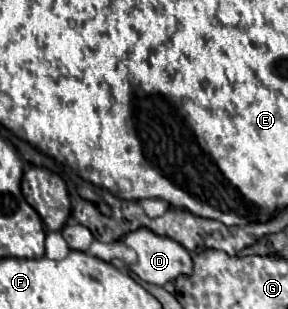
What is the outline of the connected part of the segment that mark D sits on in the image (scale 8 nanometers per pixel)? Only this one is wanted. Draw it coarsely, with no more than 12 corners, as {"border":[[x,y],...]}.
{"border":[[140,228],[122,244],[136,250],[144,282],[192,274],[192,256],[170,238]]}

